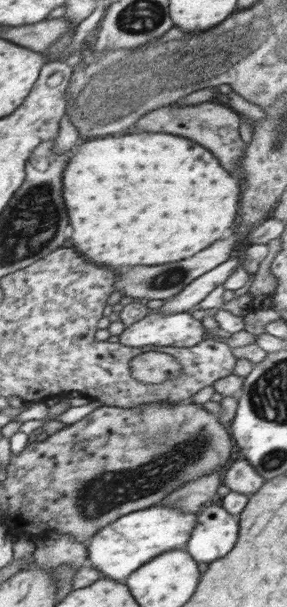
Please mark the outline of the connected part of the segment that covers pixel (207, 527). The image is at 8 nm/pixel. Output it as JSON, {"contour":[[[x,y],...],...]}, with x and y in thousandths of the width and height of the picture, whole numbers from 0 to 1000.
{"contour":[[[725,829],[683,848],[683,865],[652,893],[648,906],[686,928],[735,929],[822,898],[836,862],[756,829]]]}

